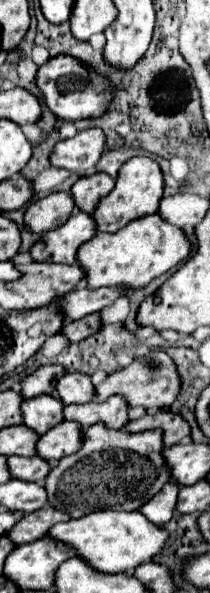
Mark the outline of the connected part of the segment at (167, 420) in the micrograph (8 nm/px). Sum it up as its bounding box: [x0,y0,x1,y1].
[126,410,190,446]

